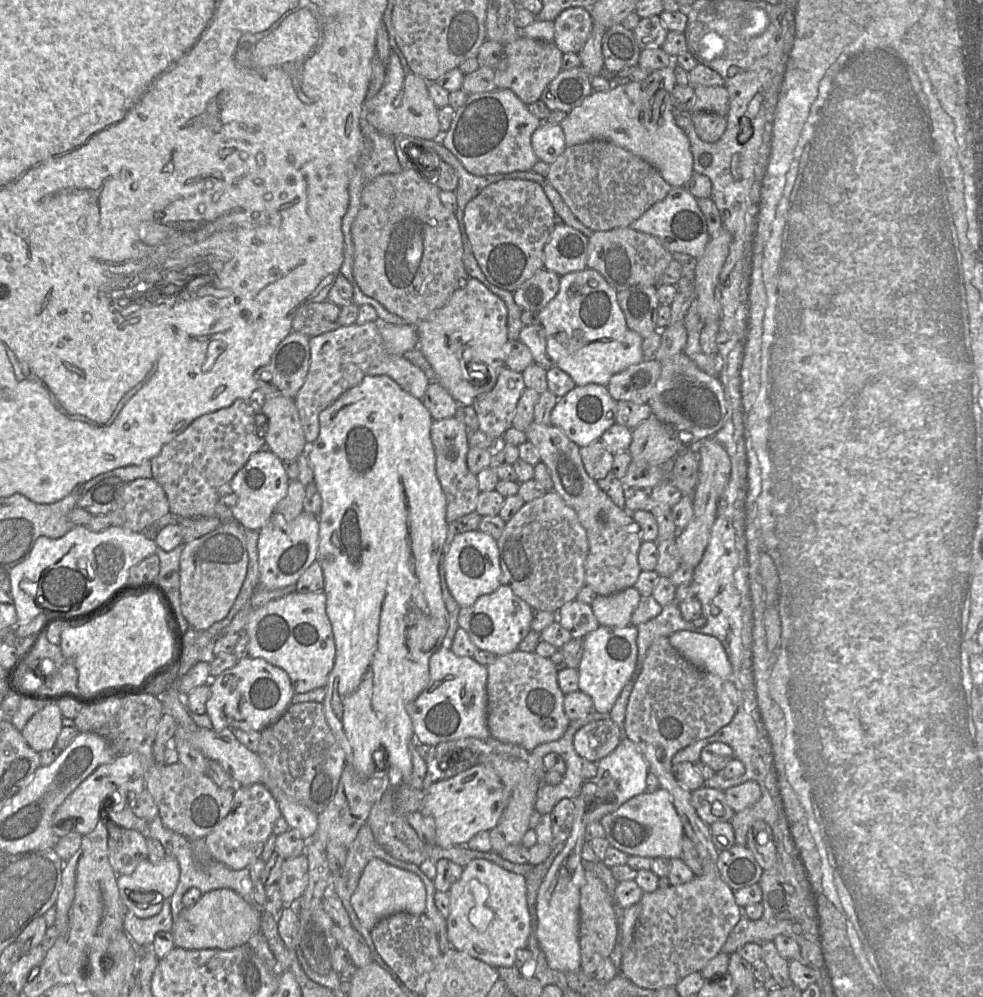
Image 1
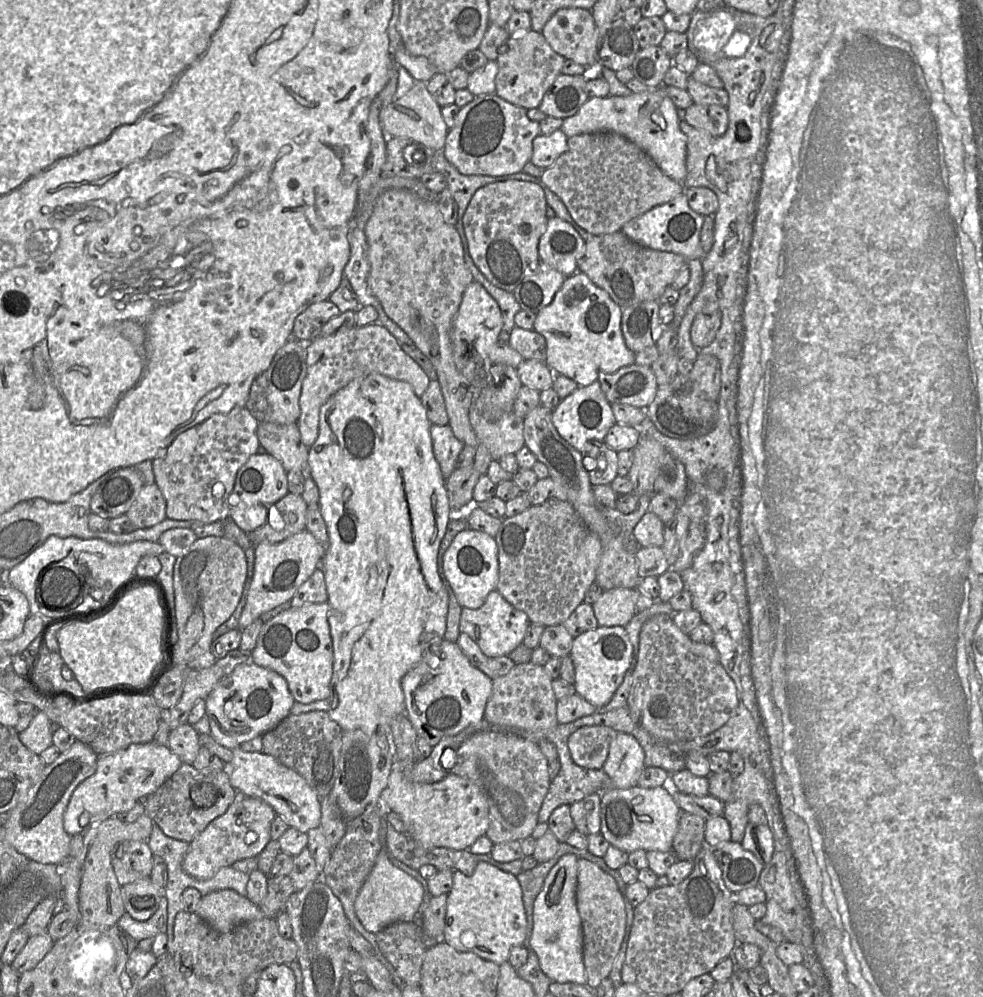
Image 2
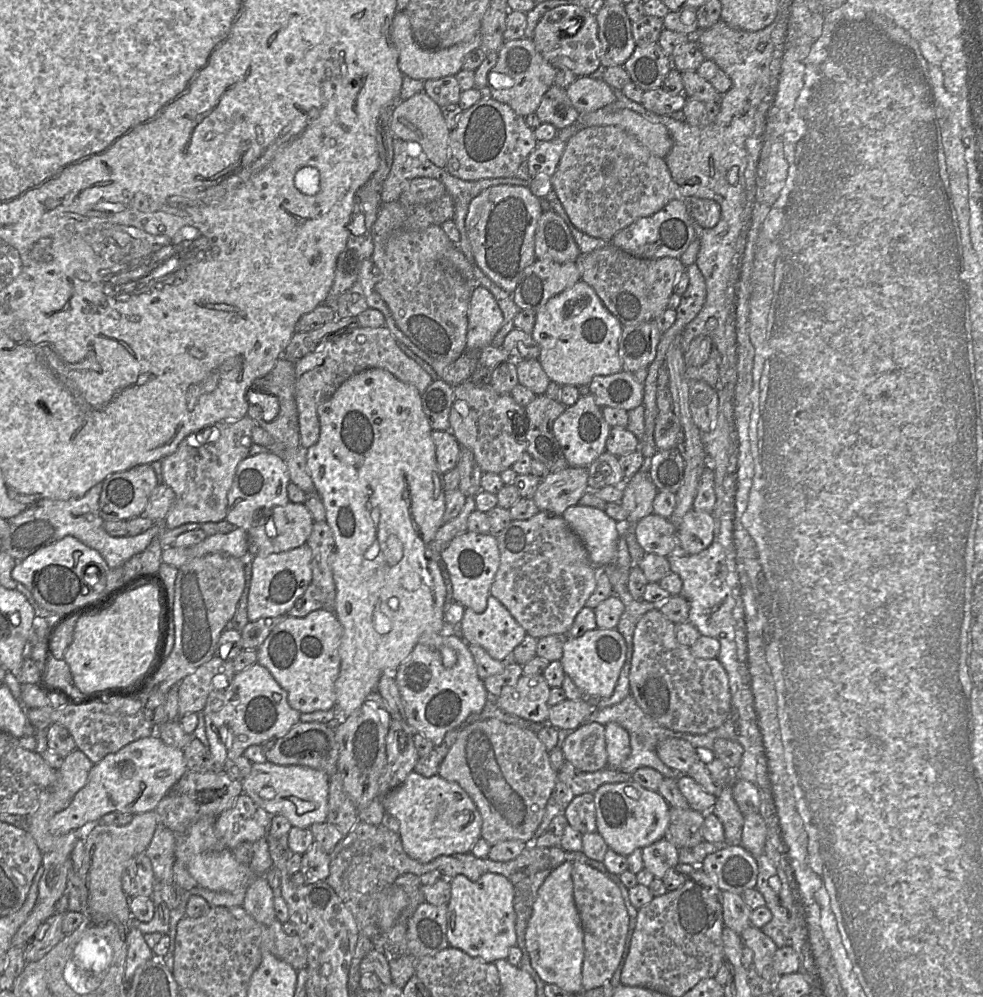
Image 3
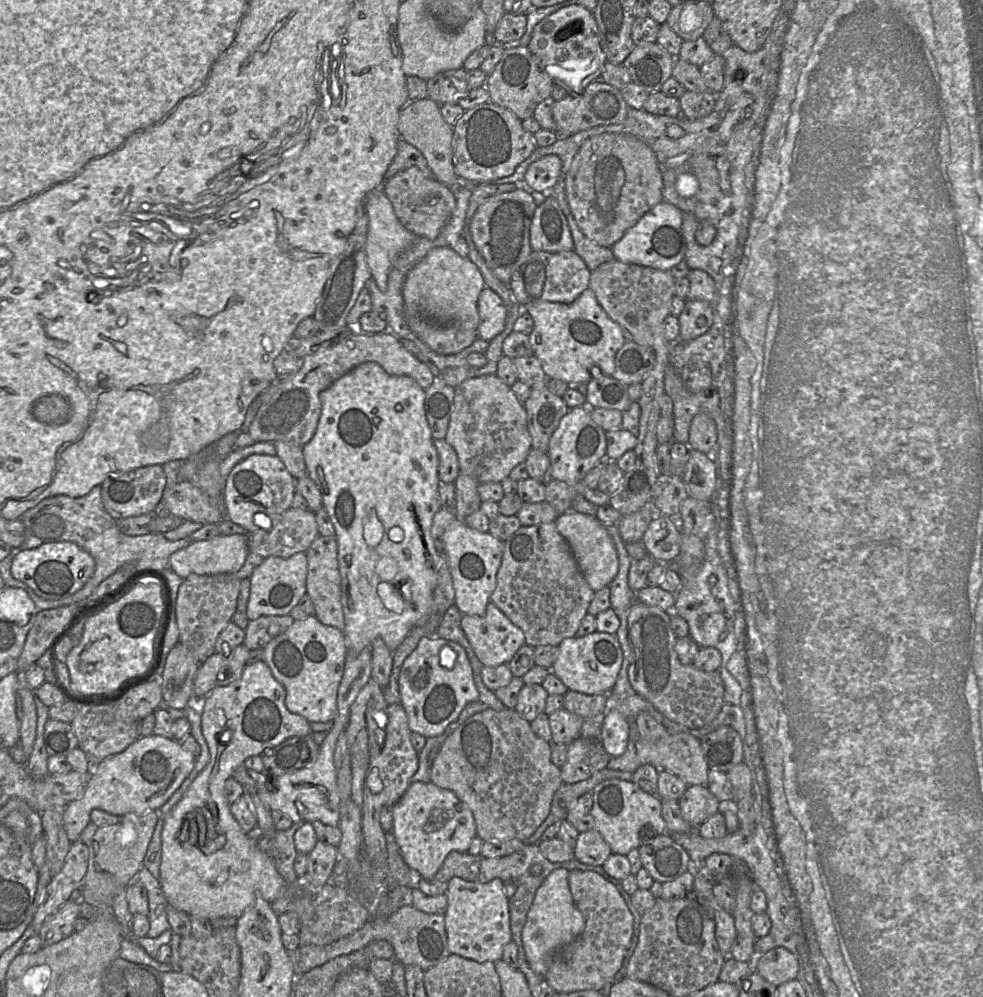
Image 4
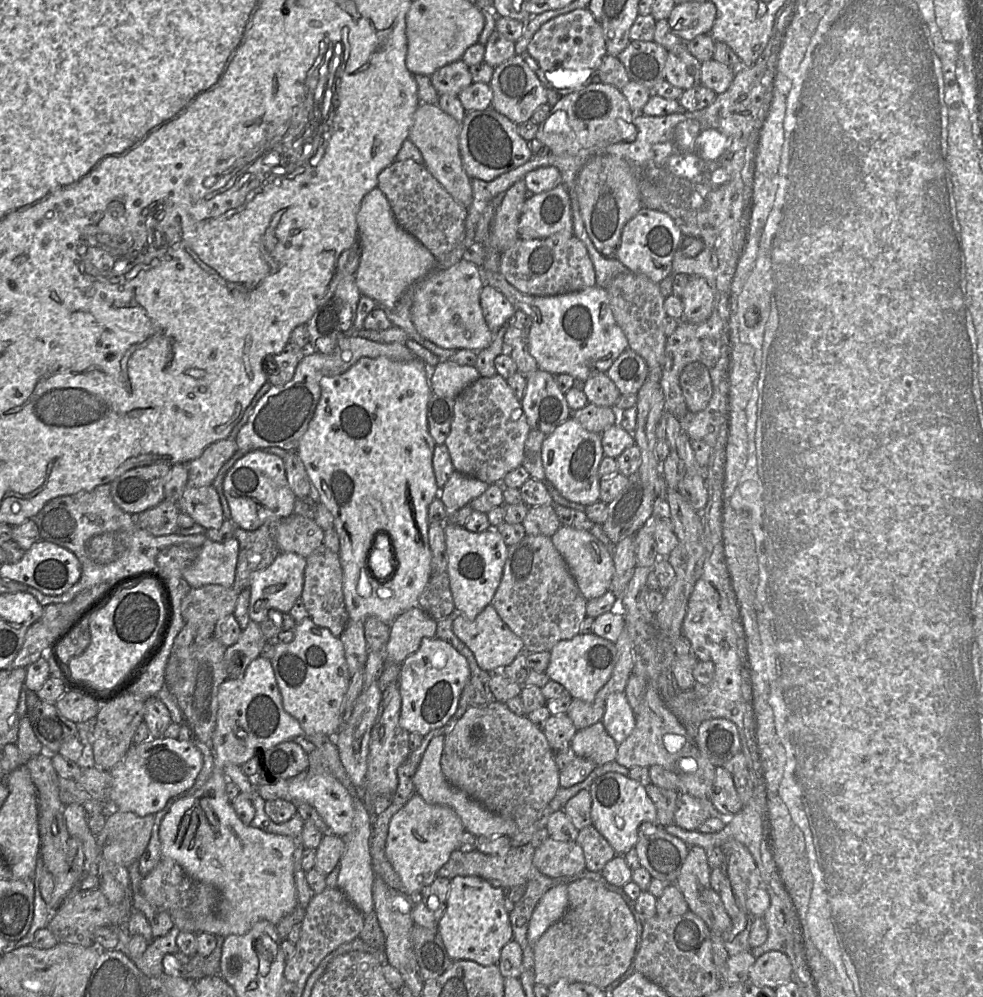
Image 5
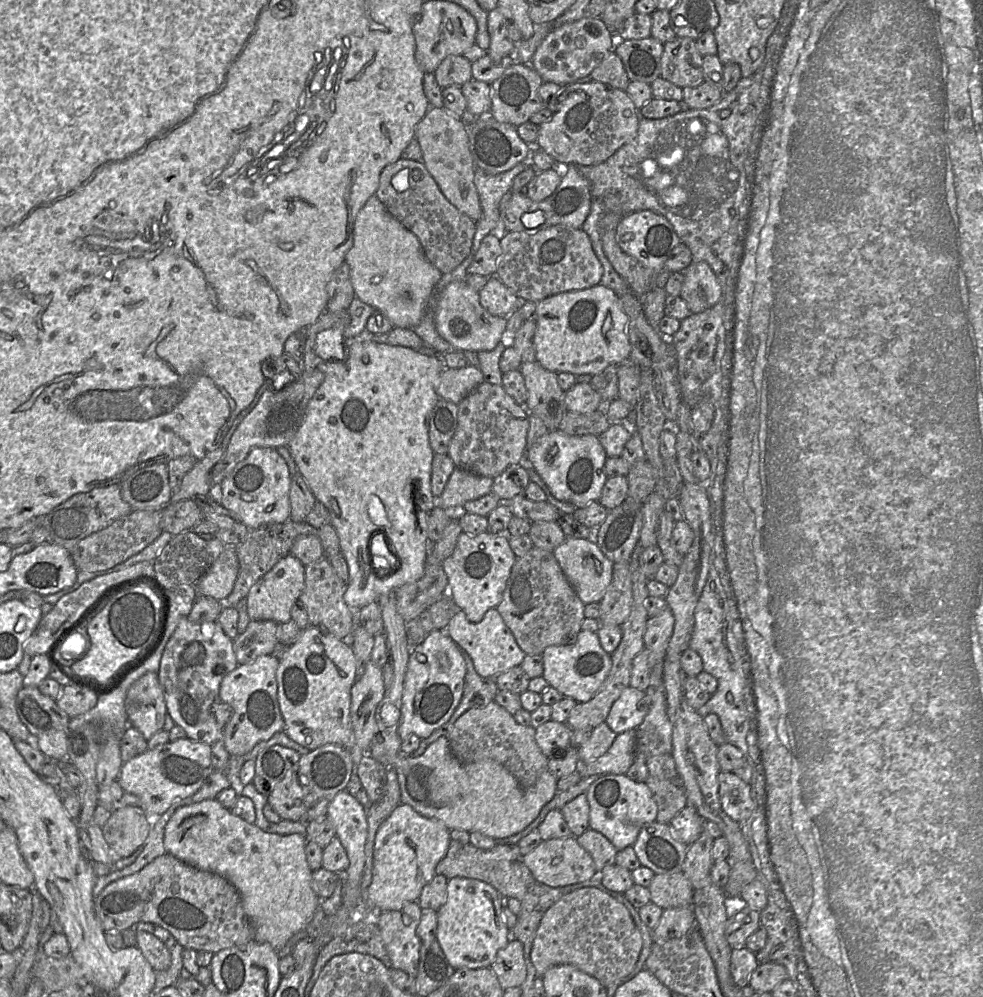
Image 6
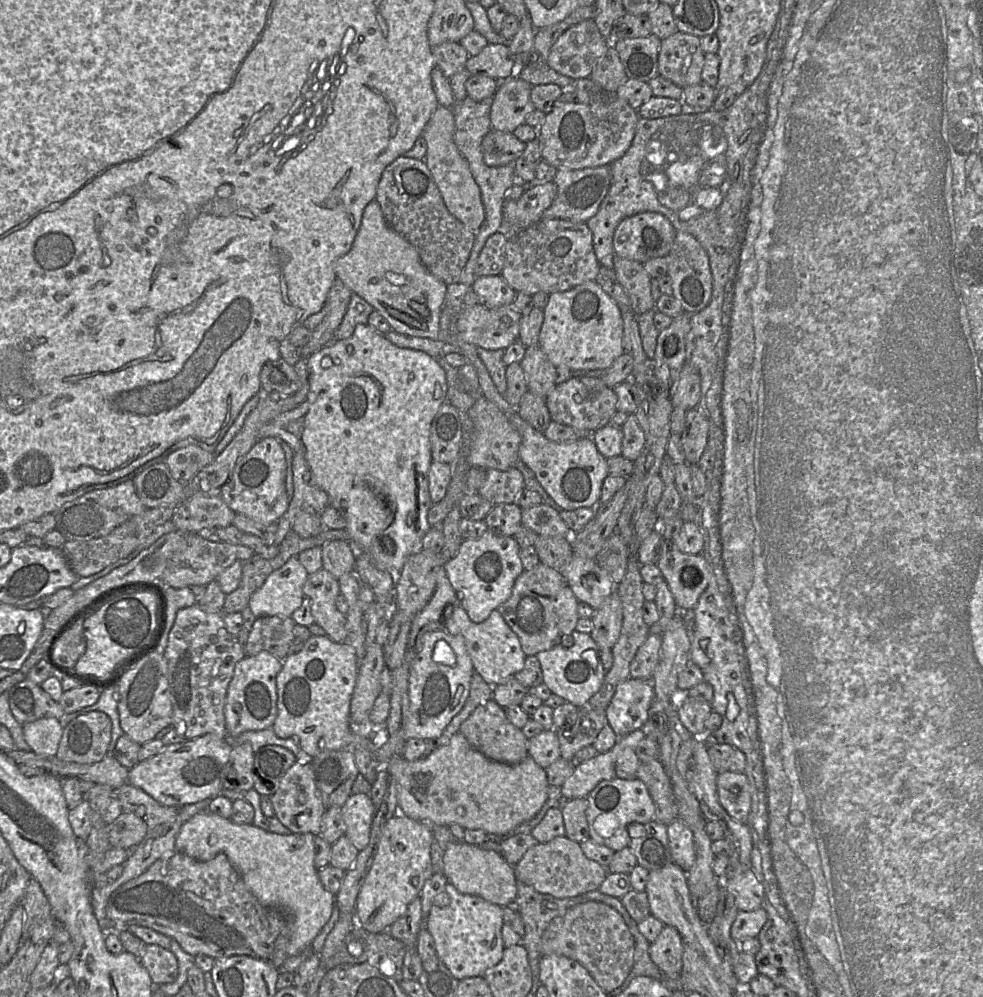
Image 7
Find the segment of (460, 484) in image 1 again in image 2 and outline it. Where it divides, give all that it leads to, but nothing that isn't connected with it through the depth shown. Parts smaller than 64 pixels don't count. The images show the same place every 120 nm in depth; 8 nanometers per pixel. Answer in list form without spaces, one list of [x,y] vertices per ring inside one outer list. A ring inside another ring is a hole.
[[[431,425],[433,452],[446,480],[456,469],[456,462],[464,445],[453,434],[449,425]]]

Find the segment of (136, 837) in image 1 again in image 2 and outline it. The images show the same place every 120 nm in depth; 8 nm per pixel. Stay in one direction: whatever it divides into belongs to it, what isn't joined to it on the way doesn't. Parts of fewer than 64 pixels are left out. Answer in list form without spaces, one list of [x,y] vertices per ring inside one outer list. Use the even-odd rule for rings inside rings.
[[[127,840],[112,852],[112,866],[120,886],[150,877],[153,853],[147,841]]]

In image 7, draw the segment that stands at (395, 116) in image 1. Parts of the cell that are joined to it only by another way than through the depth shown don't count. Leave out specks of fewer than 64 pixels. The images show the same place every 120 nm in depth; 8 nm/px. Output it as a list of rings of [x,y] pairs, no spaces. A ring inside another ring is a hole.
[[[439,105],[422,132],[422,137],[427,143],[424,161],[450,214],[476,236],[485,220],[485,210],[480,189],[473,179],[469,165],[454,143],[454,131],[455,119],[452,108]]]

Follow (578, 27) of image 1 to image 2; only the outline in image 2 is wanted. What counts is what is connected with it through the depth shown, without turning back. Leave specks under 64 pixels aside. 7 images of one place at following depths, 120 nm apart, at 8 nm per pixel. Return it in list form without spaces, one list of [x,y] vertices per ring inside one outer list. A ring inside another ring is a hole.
[[[560,9],[545,24],[543,36],[552,49],[587,69],[600,64],[599,34],[589,9]]]

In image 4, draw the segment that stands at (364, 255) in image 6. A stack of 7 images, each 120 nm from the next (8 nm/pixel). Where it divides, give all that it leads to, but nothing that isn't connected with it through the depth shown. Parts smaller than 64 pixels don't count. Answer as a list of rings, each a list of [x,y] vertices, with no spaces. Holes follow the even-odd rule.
[[[382,188],[373,191],[365,200],[365,211],[368,217],[368,233],[365,245],[366,263],[371,278],[382,292],[388,290],[388,279],[398,257],[416,241],[416,236],[407,230],[397,218],[393,205]]]

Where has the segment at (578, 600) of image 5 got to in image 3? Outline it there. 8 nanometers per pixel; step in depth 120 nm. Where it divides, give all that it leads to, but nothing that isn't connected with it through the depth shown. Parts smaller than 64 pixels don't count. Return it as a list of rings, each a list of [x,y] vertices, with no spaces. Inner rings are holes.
[[[539,511],[527,520],[512,520],[496,535],[500,564],[490,589],[490,595],[507,608],[526,633],[536,639],[555,634],[567,634],[578,612],[597,586],[596,568],[577,534],[561,515]]]

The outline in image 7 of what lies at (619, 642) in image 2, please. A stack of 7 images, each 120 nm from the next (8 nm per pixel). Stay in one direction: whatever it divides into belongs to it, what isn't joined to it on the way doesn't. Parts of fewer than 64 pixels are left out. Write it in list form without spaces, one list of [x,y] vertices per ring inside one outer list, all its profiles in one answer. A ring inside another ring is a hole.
[[[574,630],[572,640],[537,653],[543,682],[556,694],[578,708],[584,706],[600,690],[606,671],[600,659],[600,650],[590,634]]]

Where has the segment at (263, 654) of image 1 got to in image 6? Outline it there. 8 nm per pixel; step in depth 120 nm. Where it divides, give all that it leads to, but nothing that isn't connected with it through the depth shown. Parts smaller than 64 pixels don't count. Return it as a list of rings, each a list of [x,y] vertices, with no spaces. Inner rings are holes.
[[[312,626],[302,629],[298,639],[279,659],[276,670],[283,731],[310,751],[330,743],[349,748],[354,743],[350,717],[351,688],[357,678],[356,661],[350,645]]]

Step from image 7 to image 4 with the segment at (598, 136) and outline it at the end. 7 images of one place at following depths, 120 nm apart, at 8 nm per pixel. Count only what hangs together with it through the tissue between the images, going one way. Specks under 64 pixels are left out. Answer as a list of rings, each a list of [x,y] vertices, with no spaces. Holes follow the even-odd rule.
[[[593,81],[585,88],[582,95],[566,96],[560,101],[555,101],[552,115],[557,139],[564,139],[594,127],[622,123],[627,115],[627,105],[619,90],[603,81]]]

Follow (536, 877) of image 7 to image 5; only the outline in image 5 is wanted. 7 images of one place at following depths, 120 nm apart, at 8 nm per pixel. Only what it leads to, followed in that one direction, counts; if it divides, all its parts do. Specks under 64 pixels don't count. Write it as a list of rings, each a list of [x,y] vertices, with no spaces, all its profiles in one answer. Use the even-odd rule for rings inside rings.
[[[551,837],[535,849],[533,864],[540,873],[551,878],[571,876],[585,870],[585,858],[582,848],[575,842],[558,841]]]

